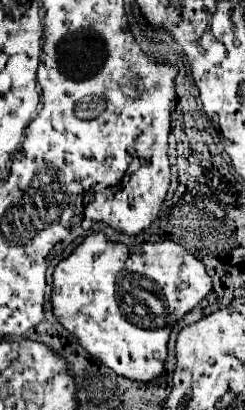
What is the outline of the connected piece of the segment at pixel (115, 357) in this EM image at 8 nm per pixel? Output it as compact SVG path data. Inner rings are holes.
M97 231L85 237L85 241L55 267L51 305L59 323L95 359L103 361L117 375L147 383L163 373L167 341L173 325L183 319L183 315L189 313L211 291L211 287L213 283L203 263L179 243L161 241L127 247L109 241L101 231Z

